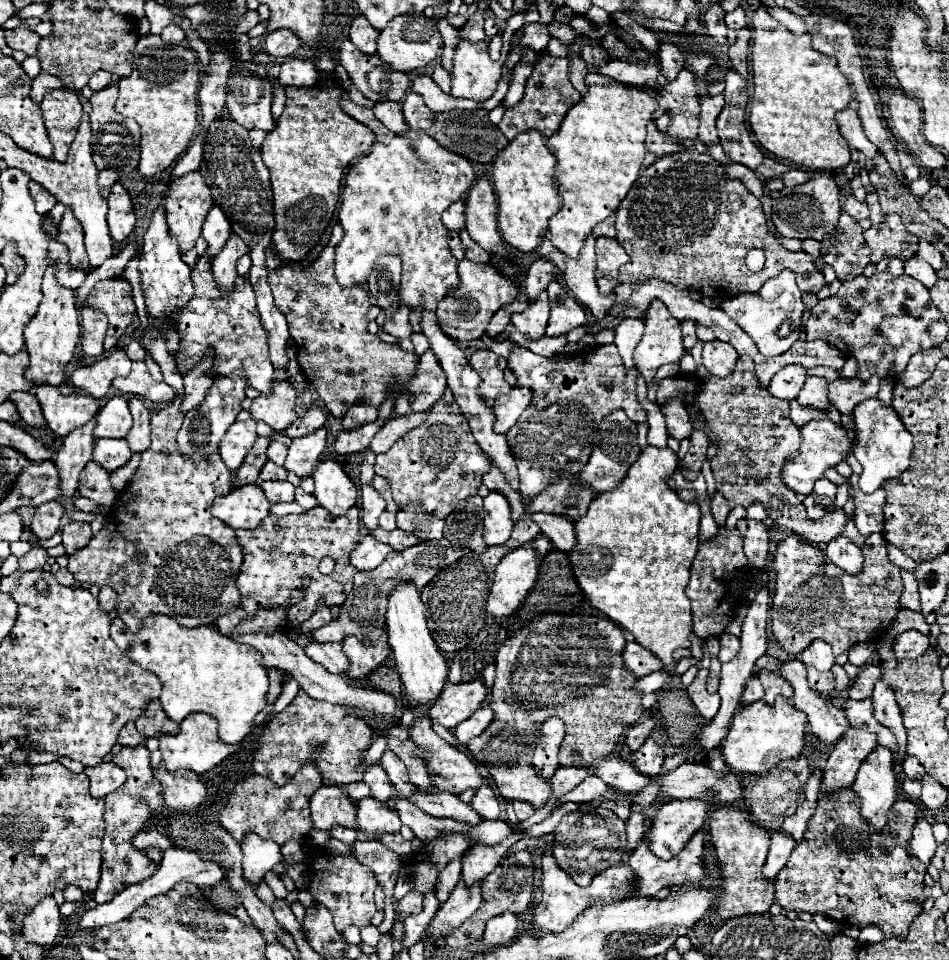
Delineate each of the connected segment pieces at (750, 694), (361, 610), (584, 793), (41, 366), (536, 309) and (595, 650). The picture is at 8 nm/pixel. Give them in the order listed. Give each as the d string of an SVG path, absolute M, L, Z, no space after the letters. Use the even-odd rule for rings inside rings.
M750 677L750 681L746 683L746 689L744 689L744 695L742 695L742 703L748 705L752 701L760 701L764 697L764 689L758 681L758 677Z
M430 541L418 543L414 547L408 547L408 549L400 551L400 553L392 551L376 569L372 569L372 571L360 571L354 577L354 589L352 589L352 593L348 593L344 605L340 607L340 617L334 619L332 623L328 623L326 627L314 631L312 633L314 641L316 643L342 641L348 635L356 635L360 639L376 641L382 635L382 631L384 631L386 605L388 605L388 595L392 593L392 587L396 587L396 583L406 583L406 581L416 583L416 587L424 587L440 569L444 569L450 563L454 563L464 553L468 553L468 551L466 549L454 551L452 547L432 545Z
M590 775L582 785L574 787L572 791L558 799L556 806L561 806L567 802L586 803L586 801L594 801L594 799L614 799L614 801L630 801L626 795L618 795L618 793L610 793L610 787L598 779L596 775Z
M48 267L42 279L42 301L38 307L36 317L24 329L24 343L26 351L30 353L30 365L26 371L26 379L34 385L66 385L64 369L74 357L74 349L80 339L80 323L78 323L78 309L74 293L66 287L60 287L56 277L56 267Z
M542 291L536 301L532 301L524 313L512 315L512 325L524 333L528 339L540 339L544 337L546 323L548 323L548 293Z
M582 603L580 611L566 611L564 613L548 613L534 617L522 629L518 629L498 651L496 655L496 681L492 687L492 701L490 707L494 711L496 721L492 721L482 735L466 743L464 747L472 753L476 763L480 765L500 765L500 767L486 767L492 775L496 789L502 797L514 801L526 801L534 809L540 809L548 803L550 783L540 779L532 767L532 751L536 749L540 723L548 717L560 717L566 723L566 737L562 741L562 755L560 765L570 767L574 759L580 757L584 767L594 767L604 755L614 753L622 733L638 721L642 715L642 693L634 691L634 683L638 681L628 667L624 667L622 651L626 647L624 629L608 619L604 613L590 607L590 603Z

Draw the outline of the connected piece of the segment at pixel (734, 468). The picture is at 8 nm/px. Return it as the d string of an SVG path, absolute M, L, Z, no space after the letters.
M744 355L738 359L736 369L728 377L710 377L704 381L698 393L698 407L710 425L710 429L720 437L718 453L710 459L712 473L716 479L716 489L728 499L730 507L762 503L770 519L808 543L830 543L836 535L842 535L850 517L844 509L834 509L819 521L812 521L802 505L802 495L796 495L782 481L782 465L786 457L794 457L800 447L800 429L792 423L788 415L788 401L776 399L768 389L760 387L754 371L752 357Z

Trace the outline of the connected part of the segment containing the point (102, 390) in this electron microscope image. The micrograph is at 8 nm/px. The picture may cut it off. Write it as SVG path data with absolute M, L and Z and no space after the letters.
M118 349L112 355L88 365L88 367L76 369L68 377L68 383L76 389L86 391L88 395L92 395L96 399L102 399L108 395L112 379L118 375L122 375L122 377L128 375L130 367L132 367L130 359L126 357L126 353L122 349Z

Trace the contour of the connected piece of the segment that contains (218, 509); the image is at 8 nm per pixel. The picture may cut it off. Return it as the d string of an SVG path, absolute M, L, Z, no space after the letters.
M242 485L232 489L228 495L216 497L212 511L214 511L214 517L218 517L222 523L226 523L232 529L254 529L270 513L270 503L258 485Z

